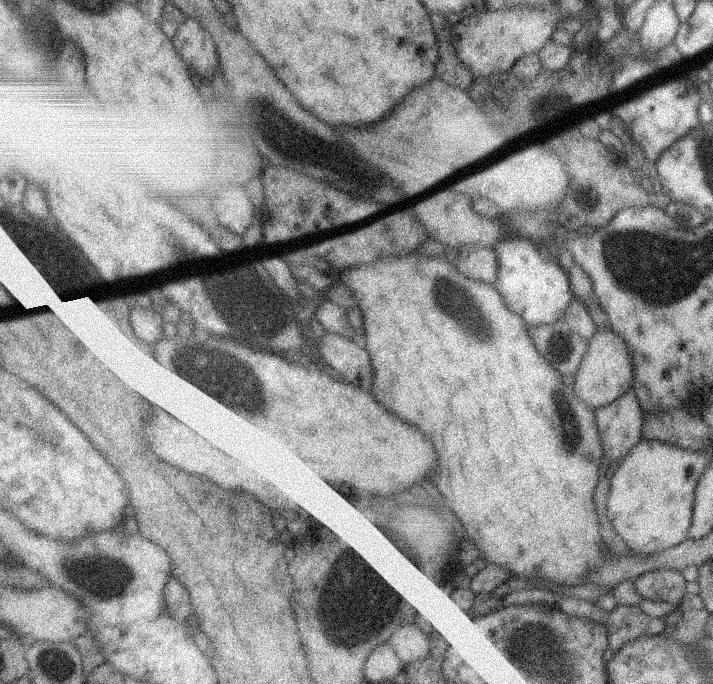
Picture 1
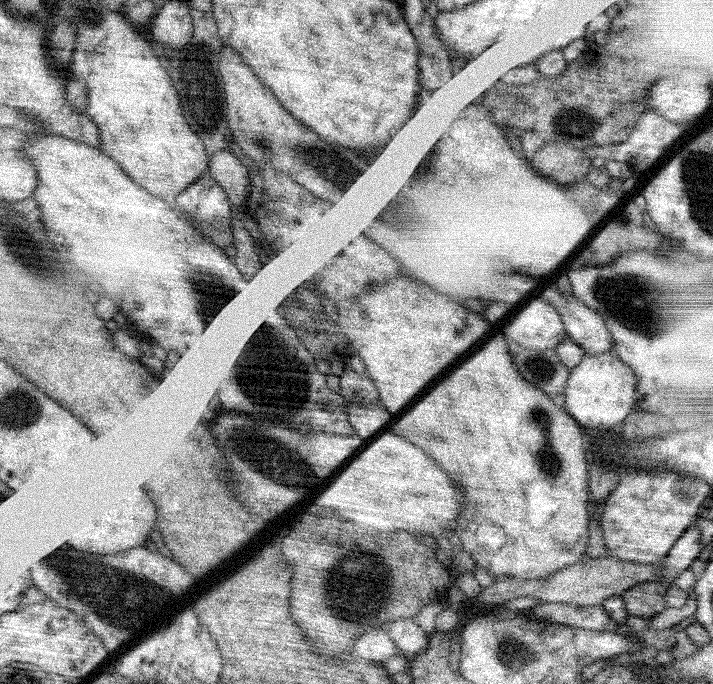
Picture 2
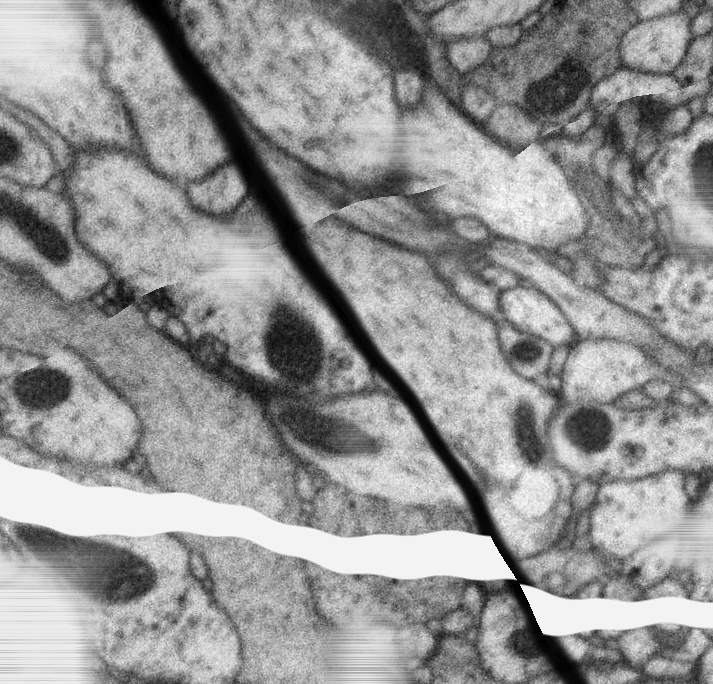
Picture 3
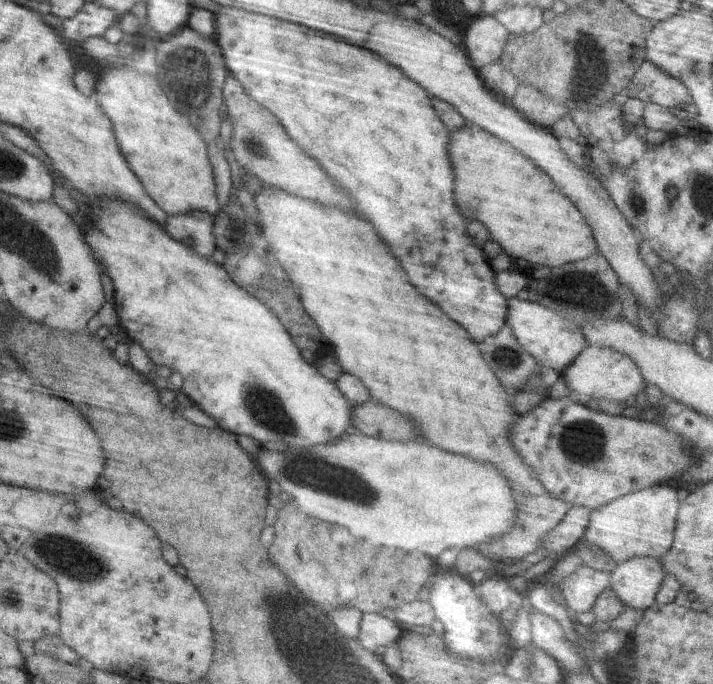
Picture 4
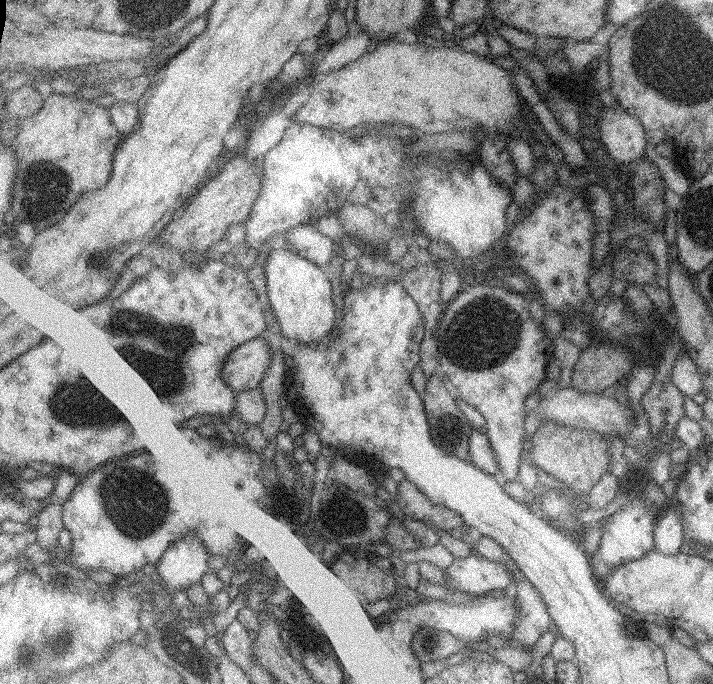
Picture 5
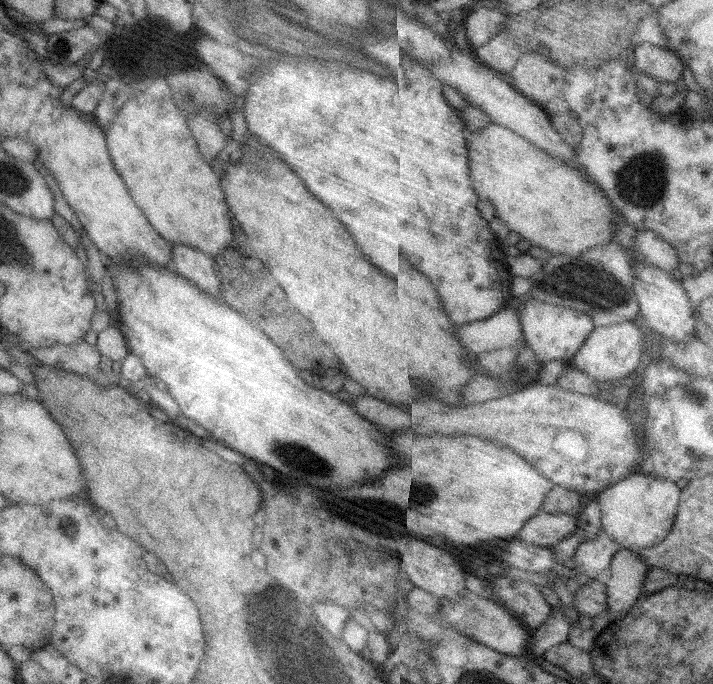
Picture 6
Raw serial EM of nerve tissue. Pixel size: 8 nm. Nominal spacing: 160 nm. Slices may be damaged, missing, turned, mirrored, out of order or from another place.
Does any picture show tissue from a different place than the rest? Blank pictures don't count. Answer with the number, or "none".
5

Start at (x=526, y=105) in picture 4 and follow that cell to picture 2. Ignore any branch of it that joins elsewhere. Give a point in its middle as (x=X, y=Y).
(x=565, y=165)

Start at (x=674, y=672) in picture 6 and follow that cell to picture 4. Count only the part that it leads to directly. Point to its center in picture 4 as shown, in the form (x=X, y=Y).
(x=685, y=659)

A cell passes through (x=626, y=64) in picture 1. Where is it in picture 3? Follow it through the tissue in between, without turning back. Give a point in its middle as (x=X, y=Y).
(x=659, y=45)

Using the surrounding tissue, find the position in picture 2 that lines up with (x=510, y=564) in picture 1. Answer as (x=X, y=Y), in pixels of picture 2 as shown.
(x=507, y=584)

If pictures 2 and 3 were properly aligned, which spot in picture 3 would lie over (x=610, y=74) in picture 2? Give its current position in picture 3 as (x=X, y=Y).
(x=566, y=44)

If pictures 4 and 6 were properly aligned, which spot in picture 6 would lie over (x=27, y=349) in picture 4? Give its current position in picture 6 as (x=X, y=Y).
(x=27, y=363)

